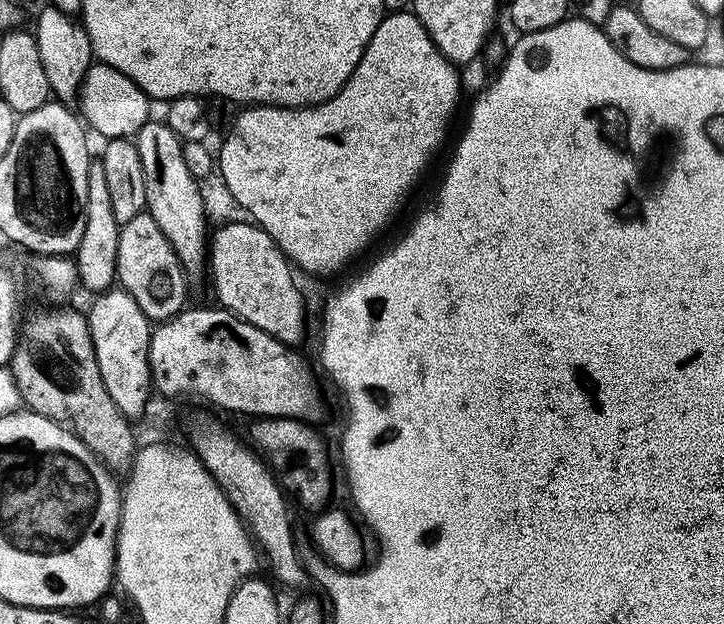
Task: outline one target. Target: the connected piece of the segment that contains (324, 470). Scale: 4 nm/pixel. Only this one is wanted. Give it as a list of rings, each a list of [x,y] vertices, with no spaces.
[[[288,416],[256,418],[251,424],[252,429],[249,430],[247,439],[264,463],[272,469],[277,481],[289,493],[296,492],[302,507],[327,509],[330,504],[328,499],[332,496],[334,460],[333,457],[332,460],[328,457],[328,448],[324,445],[323,438],[312,429],[315,427],[311,423],[292,420]]]

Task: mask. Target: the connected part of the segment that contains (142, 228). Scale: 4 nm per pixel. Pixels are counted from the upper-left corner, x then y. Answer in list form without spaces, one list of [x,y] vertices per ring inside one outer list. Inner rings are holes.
[[[147,210],[120,226],[116,278],[119,287],[138,302],[138,310],[142,310],[150,322],[174,318],[189,303],[189,277],[178,262],[178,254],[174,254],[174,246],[170,246],[166,234],[162,234],[158,222],[154,222]]]

